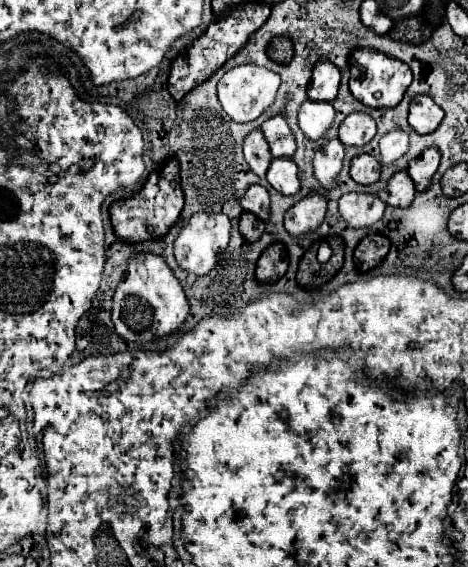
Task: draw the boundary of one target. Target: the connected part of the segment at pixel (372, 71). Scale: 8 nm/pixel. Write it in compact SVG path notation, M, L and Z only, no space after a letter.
M352 50L350 52L350 92L366 106L370 108L390 108L396 106L406 88L412 82L412 72L408 68L408 64L404 64L398 58L392 58L384 52L378 50Z

